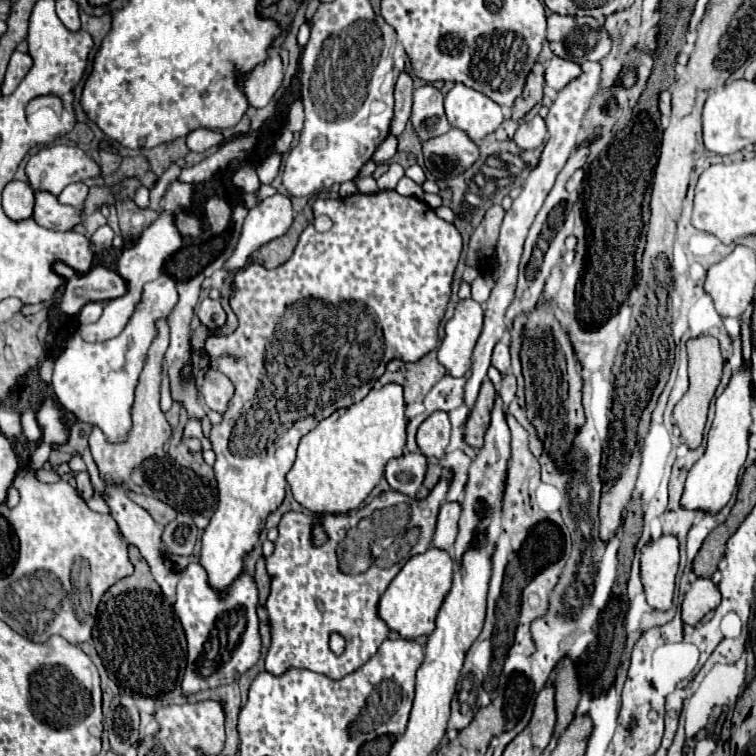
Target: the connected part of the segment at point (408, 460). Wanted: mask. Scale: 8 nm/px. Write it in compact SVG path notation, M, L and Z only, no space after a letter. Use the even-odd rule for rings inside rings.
M405 452L399 458L393 458L385 466L385 478L389 486L401 494L415 496L427 470L427 458L421 452Z

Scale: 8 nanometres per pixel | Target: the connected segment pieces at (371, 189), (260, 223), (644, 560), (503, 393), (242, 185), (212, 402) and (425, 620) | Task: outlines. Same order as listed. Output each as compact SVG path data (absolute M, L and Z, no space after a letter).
M355 178L355 184L357 184L359 192L363 192L363 194L375 194L379 190L375 178Z
M275 194L271 198L261 200L255 208L249 210L239 244L231 260L227 260L227 268L241 270L255 250L287 234L291 224L293 224L293 204L289 196Z
M661 536L641 552L641 580L647 604L655 610L669 610L673 602L675 574L679 568L679 544L675 536Z
M507 374L503 376L503 382L501 382L501 388L499 388L499 396L503 400L503 406L507 408L515 396L515 390L517 390L517 382L515 382L515 376L513 374Z
M249 164L239 166L239 168L235 170L235 174L233 174L233 184L235 184L235 188L239 188L239 190L243 190L243 192L247 192L247 194L257 194L257 192L259 192L259 186L261 186L255 168L249 166Z
M207 370L207 378L201 384L201 394L203 394L205 404L211 410L217 410L219 414L225 414L231 400L233 400L235 386L231 384L231 380L225 374L221 374L217 370Z
M431 546L427 552L411 556L407 564L399 570L399 574L393 578L385 594L379 602L379 616L385 620L385 624L399 632L403 638L417 638L431 634L435 630L435 618L439 608L443 606L443 600L447 592L451 590L453 580L453 568L455 562L447 550Z

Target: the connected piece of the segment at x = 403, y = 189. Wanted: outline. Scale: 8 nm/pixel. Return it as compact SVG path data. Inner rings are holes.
M401 178L399 180L399 184L397 184L397 188L395 188L401 196L415 196L415 198L421 198L423 196L423 190L421 190L421 186L419 184L415 184L411 178Z

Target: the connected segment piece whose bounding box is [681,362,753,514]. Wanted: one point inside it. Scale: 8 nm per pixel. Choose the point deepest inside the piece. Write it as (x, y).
(713, 478)

